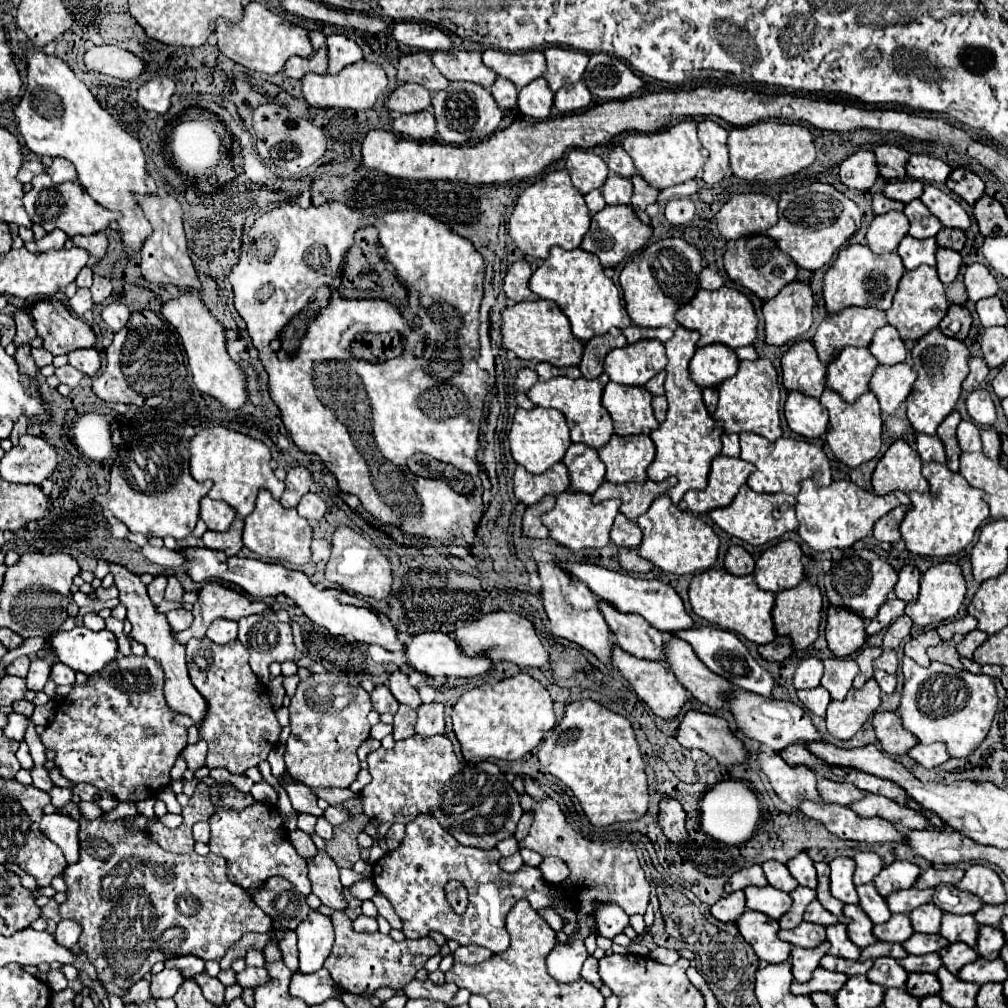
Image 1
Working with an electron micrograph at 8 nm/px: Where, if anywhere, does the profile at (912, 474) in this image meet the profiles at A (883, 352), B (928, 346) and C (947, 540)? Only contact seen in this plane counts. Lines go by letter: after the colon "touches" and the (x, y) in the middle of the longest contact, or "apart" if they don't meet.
A: apart
B: touches (919, 455)
C: touches (925, 478)

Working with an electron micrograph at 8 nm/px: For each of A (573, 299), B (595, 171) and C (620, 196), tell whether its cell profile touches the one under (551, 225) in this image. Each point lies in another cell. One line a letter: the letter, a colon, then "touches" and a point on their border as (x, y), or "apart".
A: touches (559, 246)
B: touches (577, 188)
C: touches (603, 196)

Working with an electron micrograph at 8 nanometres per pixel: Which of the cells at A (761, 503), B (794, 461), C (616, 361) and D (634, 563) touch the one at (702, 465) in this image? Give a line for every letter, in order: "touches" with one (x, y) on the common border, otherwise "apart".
A: apart
B: apart
C: touches (665, 355)
D: apart

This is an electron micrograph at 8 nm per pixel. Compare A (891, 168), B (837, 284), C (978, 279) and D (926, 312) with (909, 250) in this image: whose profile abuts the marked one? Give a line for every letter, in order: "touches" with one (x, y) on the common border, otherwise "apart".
A: apart
B: touches (901, 260)
C: apart
D: touches (919, 266)

